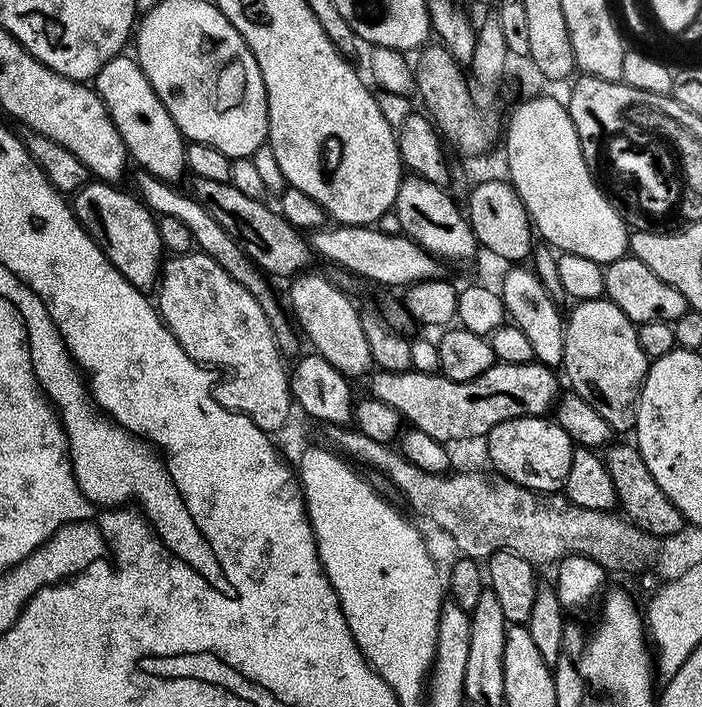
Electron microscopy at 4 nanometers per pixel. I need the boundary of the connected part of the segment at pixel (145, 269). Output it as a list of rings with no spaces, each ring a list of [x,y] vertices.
[[[89,182],[71,197],[72,212],[90,234],[90,238],[106,254],[106,258],[114,265],[134,287],[141,290],[155,289],[161,275],[162,257],[165,255],[164,247],[158,234],[157,217],[145,207],[143,201],[131,191],[123,192],[122,187],[115,183]]]

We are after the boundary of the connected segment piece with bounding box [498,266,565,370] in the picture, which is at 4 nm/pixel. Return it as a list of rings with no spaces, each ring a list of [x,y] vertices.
[[[512,266],[504,276],[504,281],[498,284],[501,300],[507,319],[515,324],[518,330],[526,334],[535,359],[547,368],[559,369],[564,362],[564,321],[561,309],[547,294],[545,286],[536,276],[531,267]]]

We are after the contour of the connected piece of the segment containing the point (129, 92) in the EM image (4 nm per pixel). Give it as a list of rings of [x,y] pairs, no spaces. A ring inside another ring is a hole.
[[[121,54],[106,62],[94,78],[94,91],[100,95],[108,117],[121,135],[127,155],[133,161],[136,159],[141,169],[167,182],[176,182],[180,175],[185,175],[185,138],[135,58]]]

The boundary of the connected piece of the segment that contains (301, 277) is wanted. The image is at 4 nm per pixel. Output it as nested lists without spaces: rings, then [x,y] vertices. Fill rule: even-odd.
[[[308,270],[299,273],[289,284],[291,313],[297,318],[299,329],[305,332],[315,353],[325,358],[348,378],[367,375],[372,368],[372,355],[362,329],[361,311],[326,277]]]

